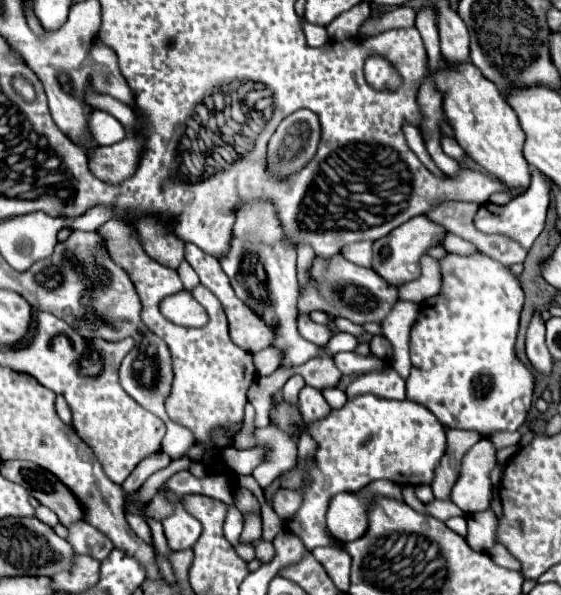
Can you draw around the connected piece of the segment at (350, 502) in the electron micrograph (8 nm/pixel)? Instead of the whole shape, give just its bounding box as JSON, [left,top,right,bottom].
[326,480,402,544]

